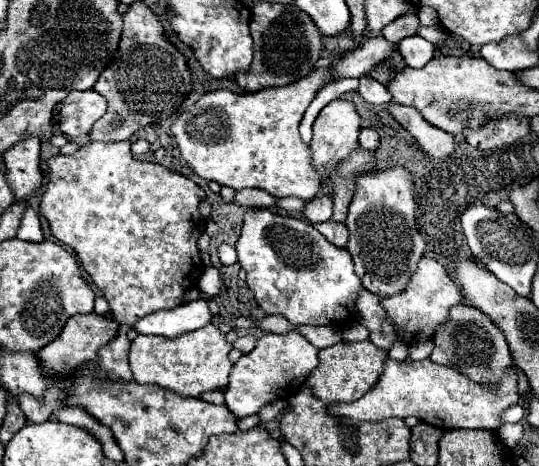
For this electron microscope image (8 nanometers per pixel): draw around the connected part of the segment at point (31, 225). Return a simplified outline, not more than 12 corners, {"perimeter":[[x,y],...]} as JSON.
{"perimeter":[[28,208],[18,228],[26,242],[44,240],[40,220]]}

